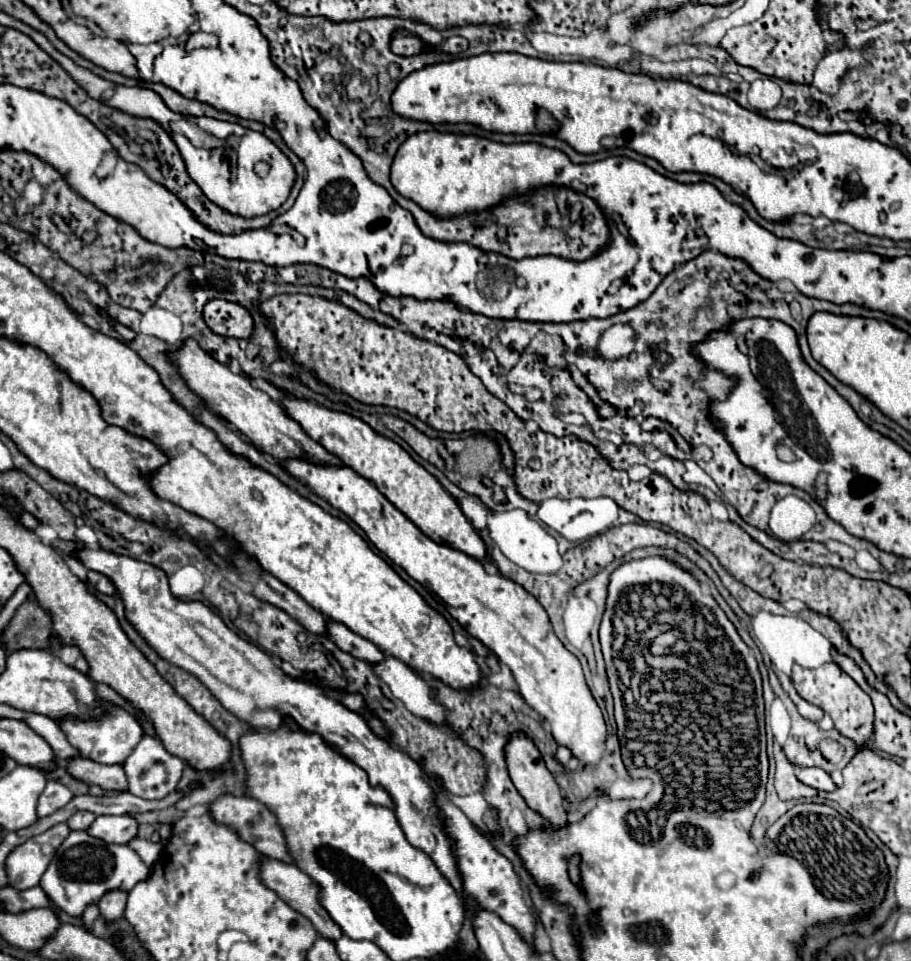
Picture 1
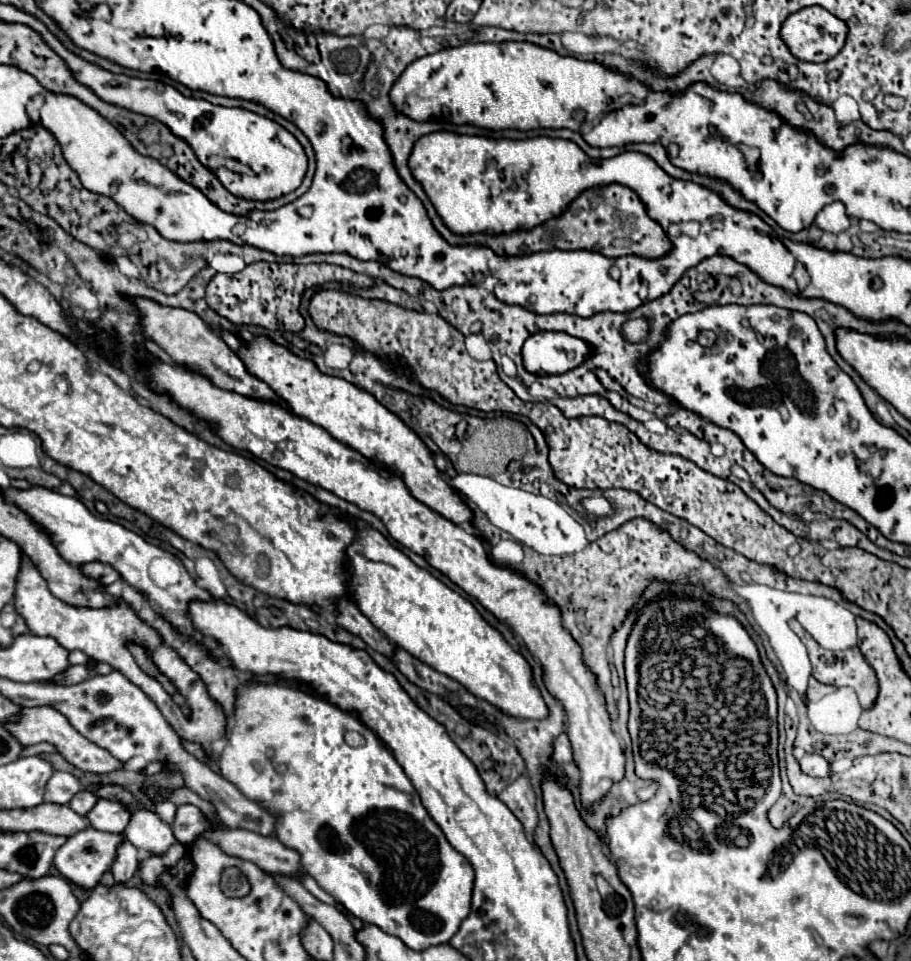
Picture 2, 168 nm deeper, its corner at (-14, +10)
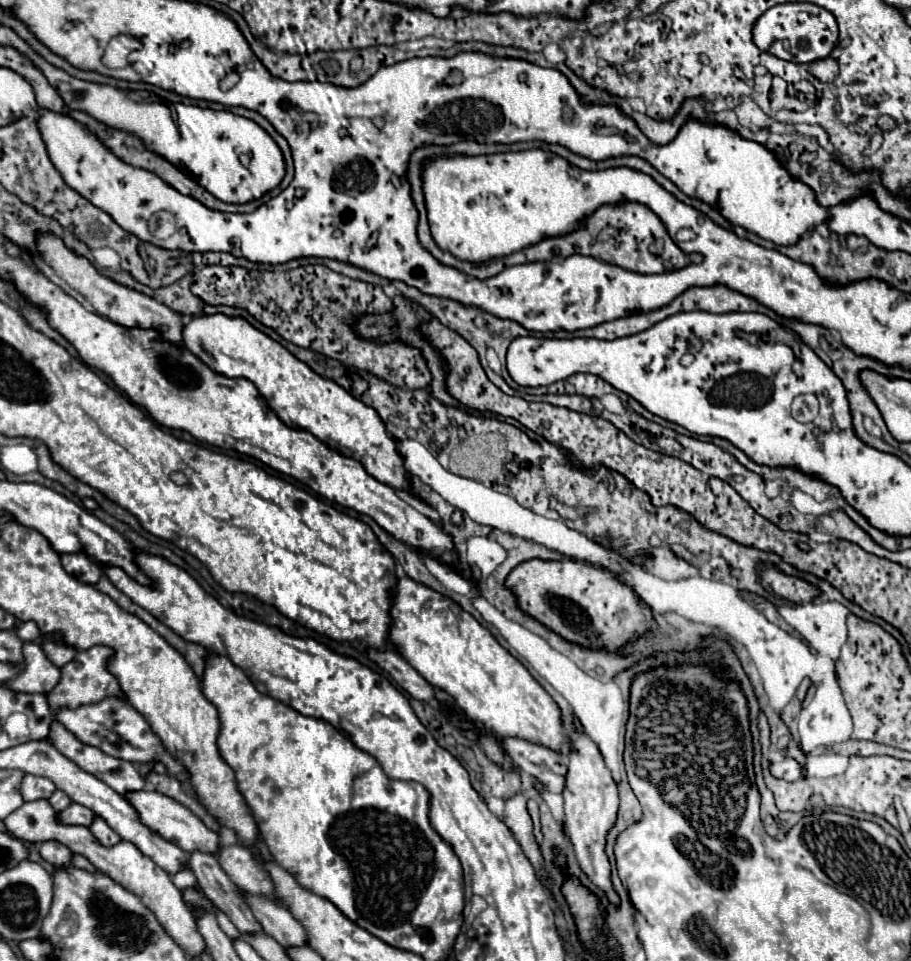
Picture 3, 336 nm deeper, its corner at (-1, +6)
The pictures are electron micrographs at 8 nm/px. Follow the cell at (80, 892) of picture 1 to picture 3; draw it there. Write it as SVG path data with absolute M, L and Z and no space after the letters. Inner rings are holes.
M46 841L40 845L40 855L44 861L48 861L54 867L70 867L72 865L72 851L58 843L58 841Z

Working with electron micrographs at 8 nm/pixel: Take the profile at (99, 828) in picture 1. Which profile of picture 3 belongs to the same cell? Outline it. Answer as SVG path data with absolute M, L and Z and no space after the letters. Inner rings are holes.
M72 803L66 811L58 813L58 817L66 825L84 825L84 827L90 827L92 821L94 821L94 811L90 811L88 807L82 807L78 803Z

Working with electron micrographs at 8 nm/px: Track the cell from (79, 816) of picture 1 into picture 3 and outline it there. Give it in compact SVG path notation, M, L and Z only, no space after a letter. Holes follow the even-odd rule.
M54 791L54 795L52 795L48 801L50 801L50 805L54 807L56 813L62 813L62 811L72 803L70 797L68 797L64 791Z

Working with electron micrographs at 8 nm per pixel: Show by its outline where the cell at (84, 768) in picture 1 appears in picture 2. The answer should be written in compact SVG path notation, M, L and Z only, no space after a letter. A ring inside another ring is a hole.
M49 705L21 707L19 719L15 723L3 723L3 727L7 727L7 731L11 731L11 735L15 735L15 739L19 739L19 743L23 743L23 747L35 745L35 743L41 743L41 741L51 743L69 763L73 763L75 767L79 767L83 771L103 775L103 773L109 773L109 771L123 767L123 763L119 759L115 759L107 749L97 747L95 743L85 739L81 733L77 733L77 729L67 721L67 717L63 713L59 713L57 709L49 707Z

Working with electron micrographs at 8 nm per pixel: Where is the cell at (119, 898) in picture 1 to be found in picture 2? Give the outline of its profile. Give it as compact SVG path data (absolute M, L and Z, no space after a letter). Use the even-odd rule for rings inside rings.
M123 839L123 843L119 843L119 851L115 855L115 863L111 865L111 873L115 877L117 883L129 883L137 871L137 849Z

